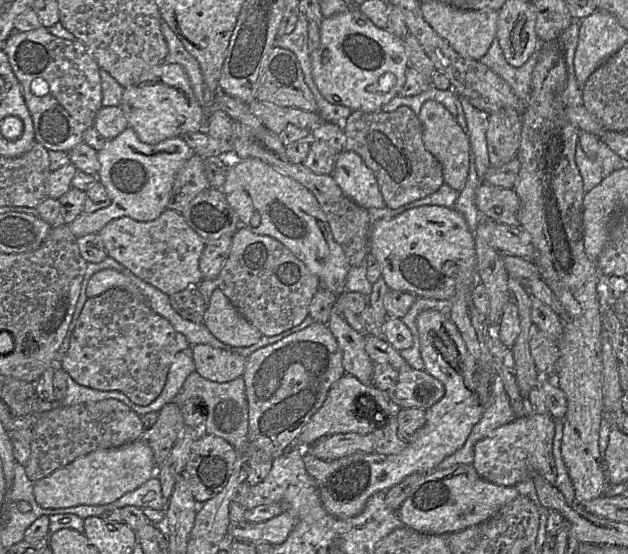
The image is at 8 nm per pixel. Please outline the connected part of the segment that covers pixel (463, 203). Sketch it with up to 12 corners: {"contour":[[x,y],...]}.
{"contour":[[470,148],[468,176],[454,208],[473,235],[481,221],[475,193],[481,181]]}

